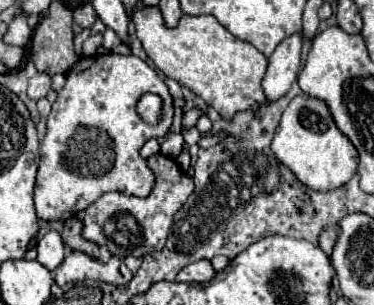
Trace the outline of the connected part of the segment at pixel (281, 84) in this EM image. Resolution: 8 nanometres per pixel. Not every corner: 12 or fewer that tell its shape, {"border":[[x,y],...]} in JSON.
{"border":[[302,37],[270,55],[262,89],[268,101],[288,93],[300,71]]}

